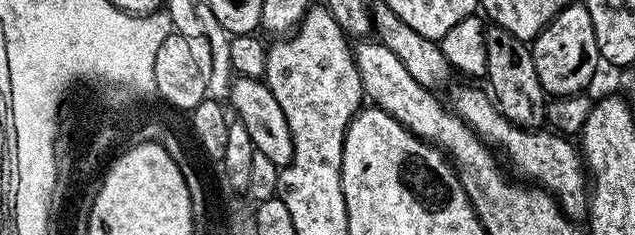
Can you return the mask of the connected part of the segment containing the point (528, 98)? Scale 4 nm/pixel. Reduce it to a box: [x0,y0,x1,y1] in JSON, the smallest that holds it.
[484,24,547,130]

